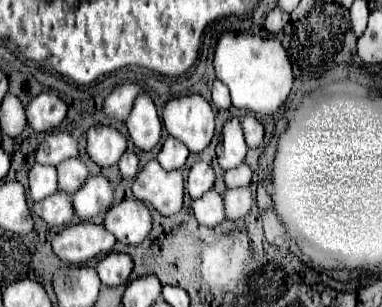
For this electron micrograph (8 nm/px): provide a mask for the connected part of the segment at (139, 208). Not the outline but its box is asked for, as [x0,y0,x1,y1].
[104,200,152,244]

